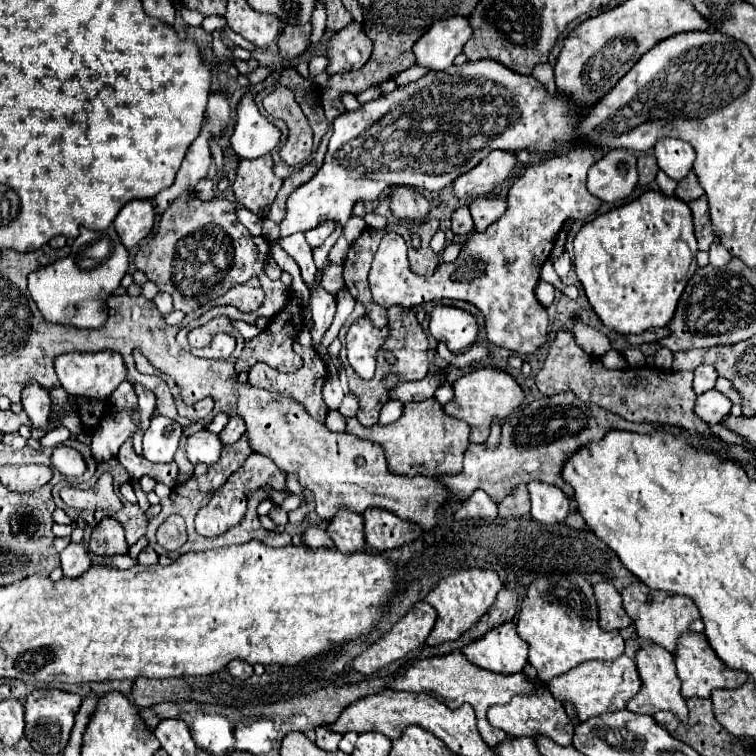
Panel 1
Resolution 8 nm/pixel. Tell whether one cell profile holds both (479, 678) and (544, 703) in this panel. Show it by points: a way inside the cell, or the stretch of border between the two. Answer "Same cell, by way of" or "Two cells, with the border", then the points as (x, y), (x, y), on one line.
Two cells, with the border (508, 738), (505, 731), (494, 728), (489, 723), (487, 711), (493, 705), (509, 703), (515, 695), (533, 694), (547, 689)

